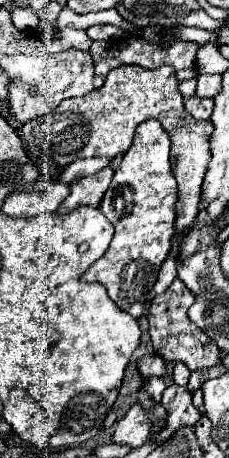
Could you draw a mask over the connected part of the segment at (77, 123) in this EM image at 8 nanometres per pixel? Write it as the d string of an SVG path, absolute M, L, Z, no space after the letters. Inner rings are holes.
M122 65L116 67L108 73L106 83L102 89L94 89L90 95L80 97L80 99L64 99L58 109L52 113L32 119L22 127L22 139L24 147L28 151L30 161L42 171L44 177L56 177L60 169L68 167L70 163L86 157L118 157L128 151L134 135L134 127L150 117L156 117L162 127L168 131L172 149L170 149L170 167L172 175L178 183L178 203L176 203L176 235L184 233L188 229L198 213L198 203L200 203L200 187L202 179L210 161L210 149L208 149L208 135L212 133L212 123L210 121L196 121L190 113L184 109L182 95L178 91L178 79L174 75L172 67L160 67L160 69L144 69L138 65Z

